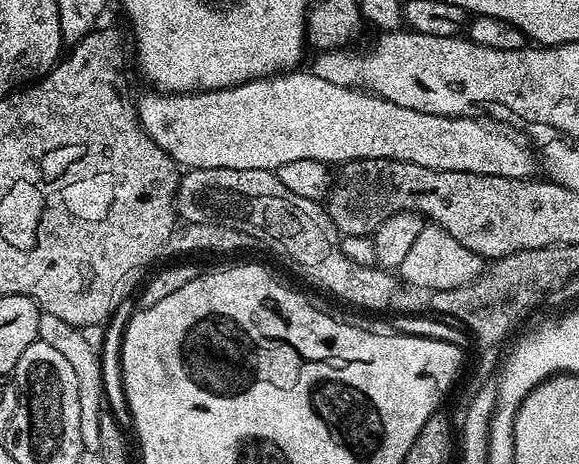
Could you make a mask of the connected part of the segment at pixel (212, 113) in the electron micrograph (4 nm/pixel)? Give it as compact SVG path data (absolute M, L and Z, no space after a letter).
M311 70L300 71L278 72L274 76L263 76L260 80L229 88L215 88L209 92L148 90L141 100L135 101L136 114L148 137L185 169L275 170L286 166L286 162L298 162L302 158L321 160L329 166L339 166L350 160L401 160L414 162L414 166L426 166L430 170L454 170L490 174L494 178L526 180L538 168L533 149L523 139L515 140L512 137L515 135L499 123L485 122L475 116L443 116L410 110L383 100L371 91L334 86L334 82L318 78Z

